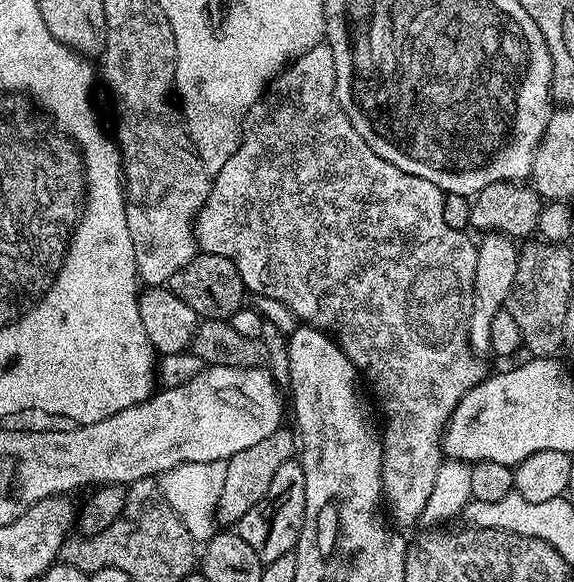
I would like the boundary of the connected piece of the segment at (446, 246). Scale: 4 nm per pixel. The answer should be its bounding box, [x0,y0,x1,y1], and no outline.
[194,44,478,526]

